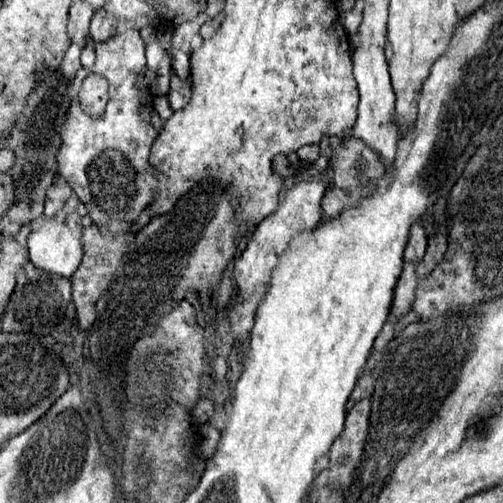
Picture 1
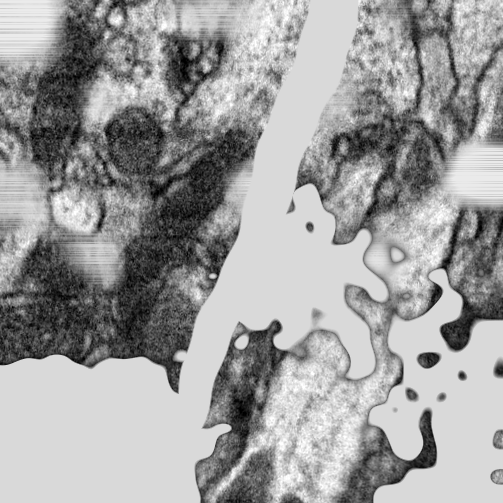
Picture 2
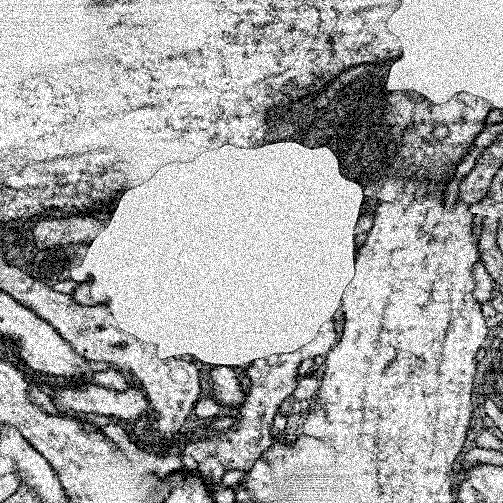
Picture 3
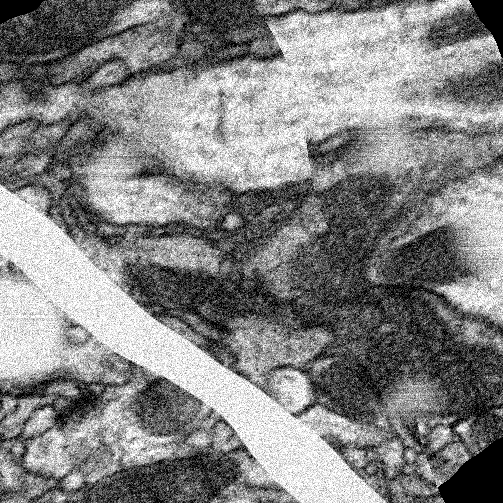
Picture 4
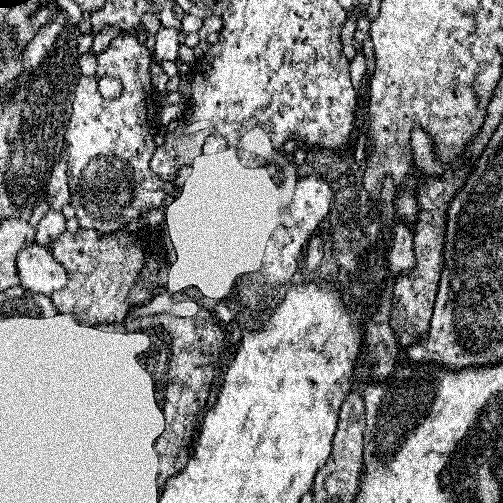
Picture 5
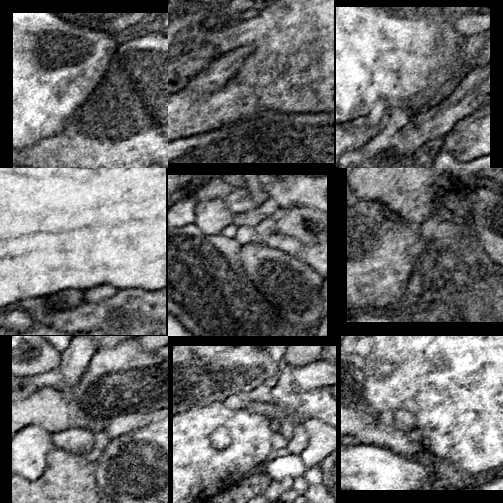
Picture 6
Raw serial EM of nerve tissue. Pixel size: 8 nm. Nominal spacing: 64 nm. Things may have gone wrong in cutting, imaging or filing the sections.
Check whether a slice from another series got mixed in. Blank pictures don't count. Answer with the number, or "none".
3

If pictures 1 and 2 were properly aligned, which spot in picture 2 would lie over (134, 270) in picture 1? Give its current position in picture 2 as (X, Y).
(152, 231)

